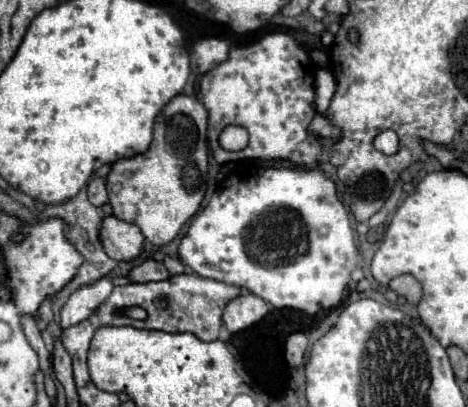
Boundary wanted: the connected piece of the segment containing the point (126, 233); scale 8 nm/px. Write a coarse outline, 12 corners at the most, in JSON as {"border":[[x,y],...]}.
{"border":[[106,216],[100,226],[104,252],[132,260],[144,236],[136,224]]}

